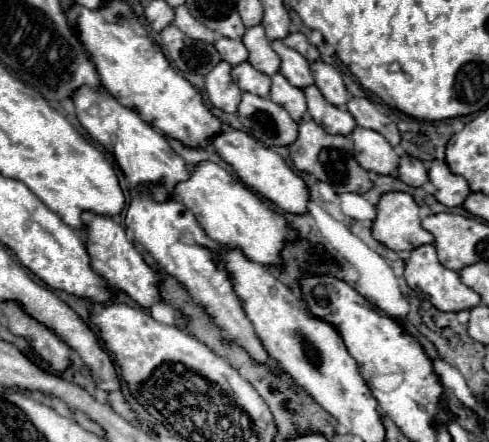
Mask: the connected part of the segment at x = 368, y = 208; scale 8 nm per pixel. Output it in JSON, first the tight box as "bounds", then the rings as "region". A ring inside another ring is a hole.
{"bounds":[341,194,377,220],"region":[[[341,194],[341,210],[345,216],[353,218],[353,220],[373,220],[377,216],[377,204],[367,202],[361,194]]]}

